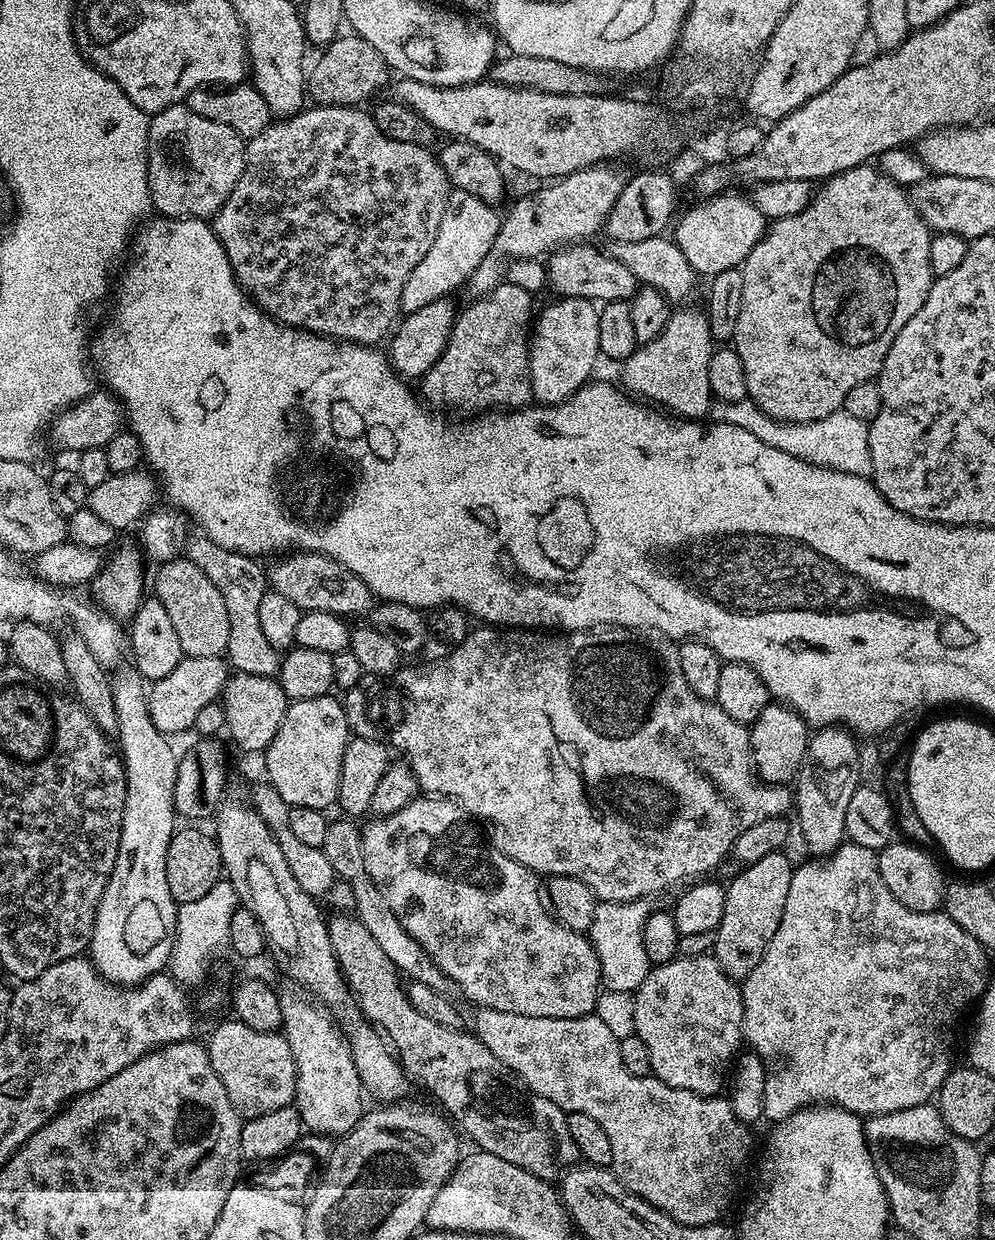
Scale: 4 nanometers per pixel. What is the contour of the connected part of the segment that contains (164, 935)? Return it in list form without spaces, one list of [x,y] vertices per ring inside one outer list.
[[[120,666],[115,669],[112,681],[112,697],[114,698],[114,714],[118,714],[118,730],[116,734],[118,740],[118,751],[124,762],[124,777],[128,780],[128,789],[126,790],[126,806],[122,814],[122,826],[120,827],[120,841],[118,842],[118,858],[114,858],[114,870],[108,875],[108,881],[102,894],[102,902],[96,907],[96,921],[92,927],[92,942],[90,945],[90,959],[97,972],[108,981],[109,984],[118,984],[121,986],[139,986],[151,976],[163,973],[169,967],[172,958],[172,947],[176,941],[176,899],[170,894],[170,886],[166,886],[166,850],[172,841],[172,833],[177,831],[178,817],[176,807],[174,806],[174,782],[176,781],[176,761],[178,752],[172,749],[173,741],[154,726],[150,718],[150,706],[148,705],[148,693],[146,691],[146,681],[140,675],[140,671],[134,666]]]

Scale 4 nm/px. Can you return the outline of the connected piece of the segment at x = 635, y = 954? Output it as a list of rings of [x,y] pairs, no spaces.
[[[647,899],[597,903],[590,939],[600,959],[600,979],[605,989],[635,993],[648,977],[650,965],[646,958],[646,946],[642,946],[642,926],[646,926],[646,918],[654,911],[653,905],[648,904],[651,903]]]

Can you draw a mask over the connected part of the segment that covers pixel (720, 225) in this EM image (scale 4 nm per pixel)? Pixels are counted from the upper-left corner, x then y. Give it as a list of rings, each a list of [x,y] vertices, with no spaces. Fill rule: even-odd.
[[[717,194],[705,199],[700,202],[704,204],[694,205],[674,224],[676,245],[680,247],[682,254],[686,254],[686,262],[690,262],[692,269],[704,278],[714,277],[722,270],[741,267],[750,250],[758,246],[766,231],[766,217],[747,195],[728,195]]]

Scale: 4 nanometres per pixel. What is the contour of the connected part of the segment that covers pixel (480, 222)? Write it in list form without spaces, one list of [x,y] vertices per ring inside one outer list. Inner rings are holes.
[[[457,191],[453,195],[448,202],[446,214],[442,218],[442,226],[438,226],[438,234],[434,237],[434,246],[430,246],[430,250],[426,250],[426,258],[422,258],[422,262],[418,262],[418,266],[414,266],[410,278],[406,278],[406,286],[402,286],[401,313],[407,314],[414,310],[422,310],[422,306],[447,297],[452,293],[450,291],[458,287],[463,280],[465,283],[471,277],[476,267],[490,255],[494,246],[502,219],[501,213],[498,214],[496,211],[497,209],[493,205],[478,199],[477,196],[471,196],[462,191]]]

